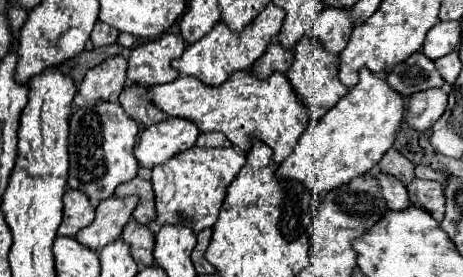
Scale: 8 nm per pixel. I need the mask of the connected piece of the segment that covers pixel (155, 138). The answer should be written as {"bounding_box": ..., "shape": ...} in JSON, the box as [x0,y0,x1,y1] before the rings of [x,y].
{"bounding_box":[134,118,198,168],"shape":[[[168,118],[166,122],[148,126],[134,146],[134,156],[140,168],[154,168],[168,162],[178,152],[194,146],[198,128],[184,118]]]}

